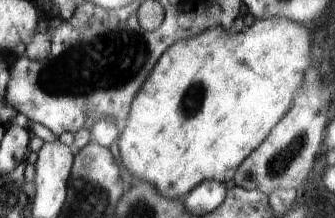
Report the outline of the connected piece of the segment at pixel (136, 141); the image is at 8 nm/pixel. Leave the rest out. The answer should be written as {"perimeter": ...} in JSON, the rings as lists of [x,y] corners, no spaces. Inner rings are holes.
{"perimeter":[[[269,17],[266,19],[256,19],[256,21],[246,29],[241,29],[236,34],[228,34],[222,27],[215,27],[203,31],[190,39],[174,42],[165,53],[162,54],[157,66],[147,78],[142,90],[134,98],[130,106],[130,116],[127,118],[125,128],[119,135],[119,161],[130,172],[134,180],[144,180],[155,182],[159,186],[159,192],[168,199],[184,200],[187,194],[193,192],[203,181],[219,181],[223,184],[231,185],[239,165],[262,144],[271,132],[271,128],[286,116],[293,108],[297,96],[301,93],[303,84],[303,70],[311,66],[311,38],[309,32],[311,28],[301,23],[283,17]]]}

